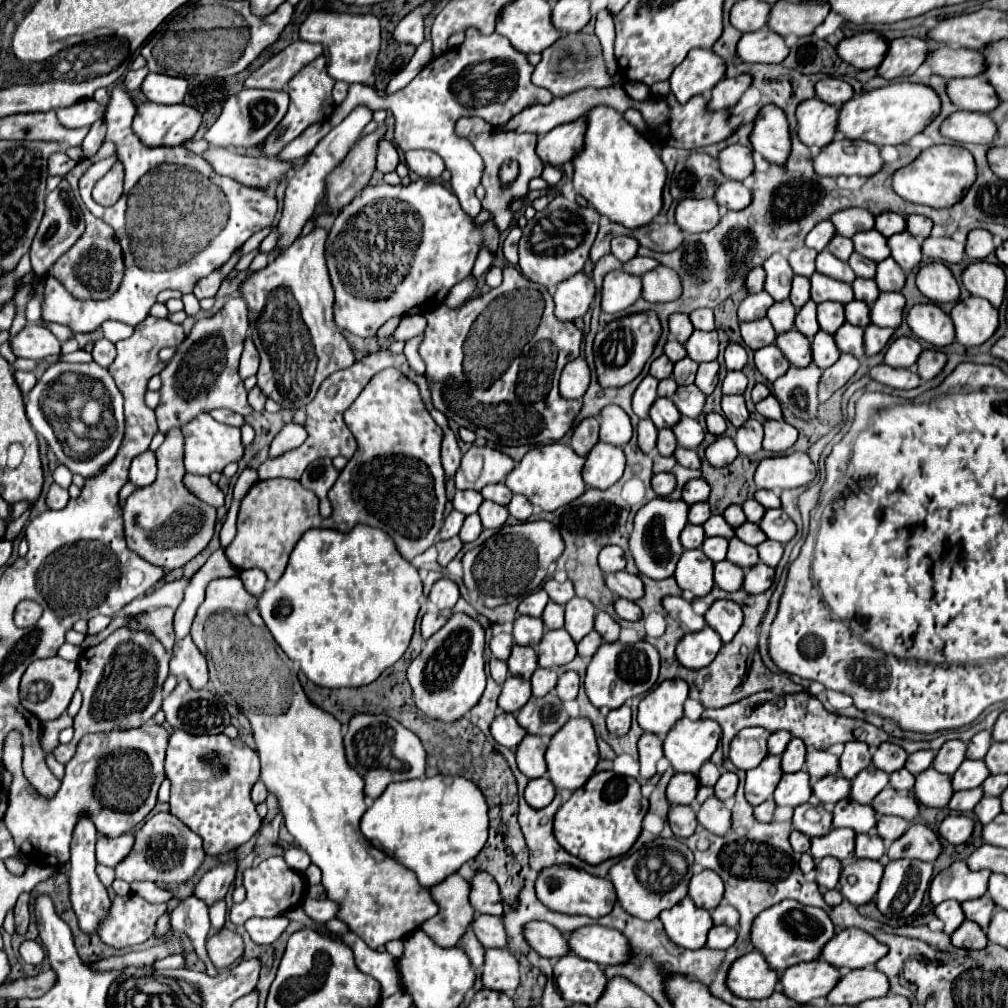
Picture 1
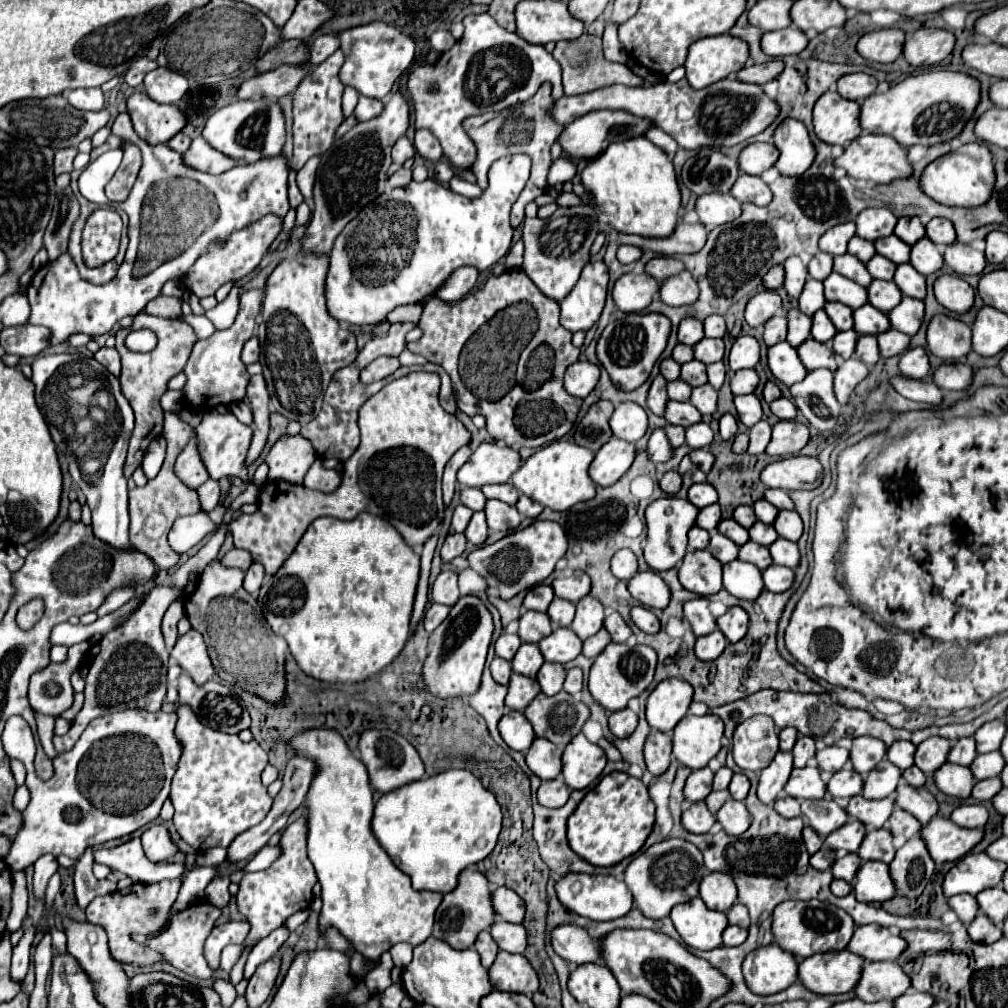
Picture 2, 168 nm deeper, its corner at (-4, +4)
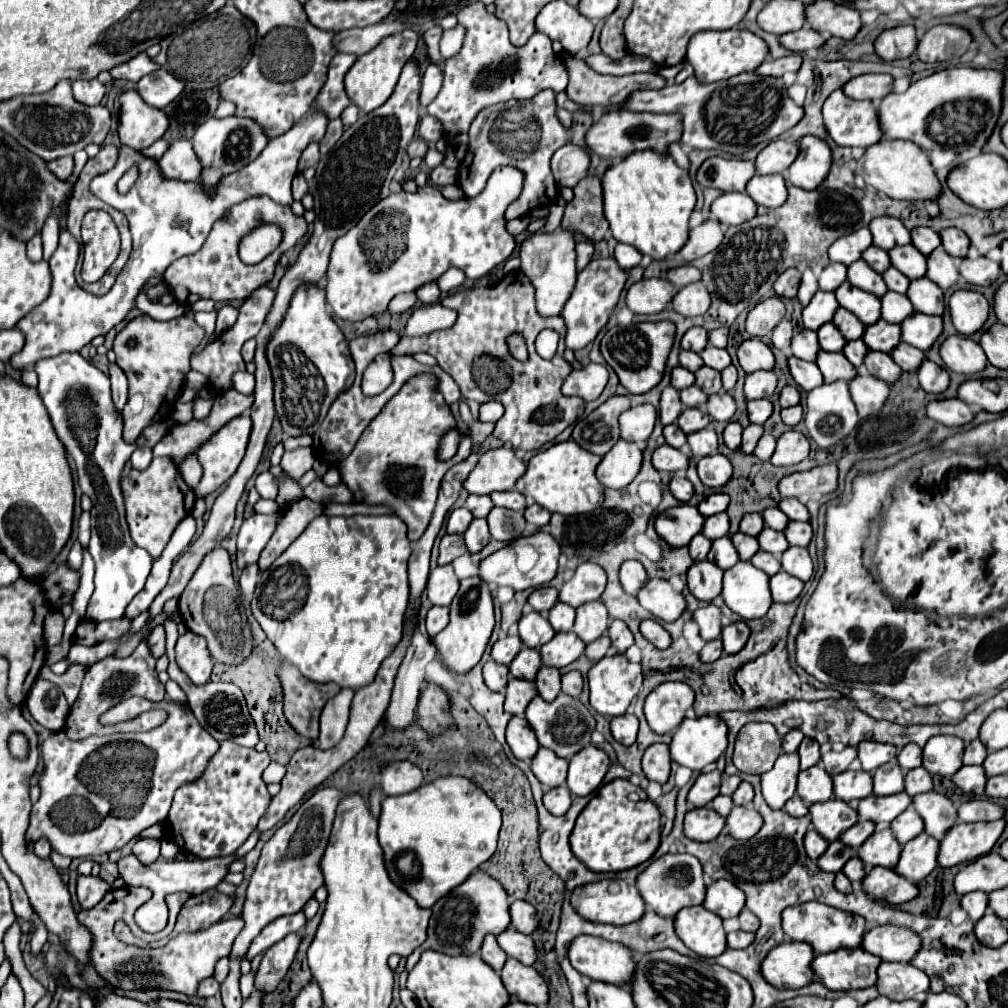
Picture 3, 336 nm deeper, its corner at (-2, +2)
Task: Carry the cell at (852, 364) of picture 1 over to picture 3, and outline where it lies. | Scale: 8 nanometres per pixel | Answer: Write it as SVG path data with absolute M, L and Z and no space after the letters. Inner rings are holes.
M860 372L852 382L850 382L850 396L856 404L856 410L860 418L866 418L870 414L876 414L882 410L890 396L890 386L868 372Z

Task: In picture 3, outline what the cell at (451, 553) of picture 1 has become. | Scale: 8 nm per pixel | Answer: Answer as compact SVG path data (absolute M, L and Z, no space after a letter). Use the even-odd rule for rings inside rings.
M446 534L440 540L440 556L438 556L440 566L450 564L452 560L456 560L462 554L466 554L466 544L460 534Z

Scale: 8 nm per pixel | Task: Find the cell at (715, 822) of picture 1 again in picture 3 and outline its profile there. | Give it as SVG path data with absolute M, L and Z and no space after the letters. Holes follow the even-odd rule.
M734 806L730 816L726 818L726 828L730 836L738 840L750 840L762 828L762 816L752 806Z

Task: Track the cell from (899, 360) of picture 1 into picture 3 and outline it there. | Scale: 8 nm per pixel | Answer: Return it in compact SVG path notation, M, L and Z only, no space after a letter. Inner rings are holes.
M926 360L920 370L918 370L918 378L920 378L920 386L930 392L930 394L942 394L948 390L950 386L950 376L944 368L940 368L938 364Z

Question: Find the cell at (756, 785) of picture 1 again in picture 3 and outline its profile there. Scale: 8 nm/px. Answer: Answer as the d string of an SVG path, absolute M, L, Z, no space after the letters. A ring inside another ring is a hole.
M798 754L778 756L772 770L762 774L762 794L770 808L780 810L796 792L796 780L800 772Z

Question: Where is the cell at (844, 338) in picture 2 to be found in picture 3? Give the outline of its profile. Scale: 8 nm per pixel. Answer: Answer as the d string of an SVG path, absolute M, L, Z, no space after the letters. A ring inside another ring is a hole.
M852 340L852 342L848 342L846 348L844 348L844 356L846 356L854 366L862 366L862 360L864 360L864 356L866 356L868 350L870 350L870 348L866 348L864 340Z

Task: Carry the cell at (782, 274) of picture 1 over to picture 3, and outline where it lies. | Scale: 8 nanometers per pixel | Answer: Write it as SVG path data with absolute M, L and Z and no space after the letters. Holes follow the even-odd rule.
M808 268L804 270L804 276L802 276L802 282L800 282L800 290L798 290L798 300L802 306L810 304L814 292L818 292L818 278L816 274Z

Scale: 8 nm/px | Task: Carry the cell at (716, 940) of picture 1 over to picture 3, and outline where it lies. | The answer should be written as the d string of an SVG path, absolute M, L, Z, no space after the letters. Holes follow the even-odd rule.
M730 932L728 934L728 948L746 948L754 942L754 934L752 932Z

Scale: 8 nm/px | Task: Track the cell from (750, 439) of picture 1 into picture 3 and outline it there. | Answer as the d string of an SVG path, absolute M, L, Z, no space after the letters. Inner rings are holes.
M764 434L754 450L754 456L758 456L760 460L770 460L770 456L774 454L776 448L776 438L772 434Z

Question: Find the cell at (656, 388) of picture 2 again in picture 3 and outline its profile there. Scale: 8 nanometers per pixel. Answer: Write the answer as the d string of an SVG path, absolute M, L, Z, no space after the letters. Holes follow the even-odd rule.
M668 386L664 392L662 392L662 398L660 398L660 422L664 426L672 424L678 420L678 416L682 414L684 406L680 402L680 392L672 386Z

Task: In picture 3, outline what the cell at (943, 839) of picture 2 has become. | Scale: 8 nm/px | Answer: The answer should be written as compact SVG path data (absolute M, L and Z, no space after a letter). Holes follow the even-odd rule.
M1006 820L956 824L940 842L938 864L942 868L964 864L988 854L1002 836Z

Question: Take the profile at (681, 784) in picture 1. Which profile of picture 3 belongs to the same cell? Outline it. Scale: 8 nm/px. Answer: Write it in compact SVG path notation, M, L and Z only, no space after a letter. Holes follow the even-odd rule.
M718 770L700 774L688 792L688 804L694 808L708 806L720 794L720 778L722 774Z

